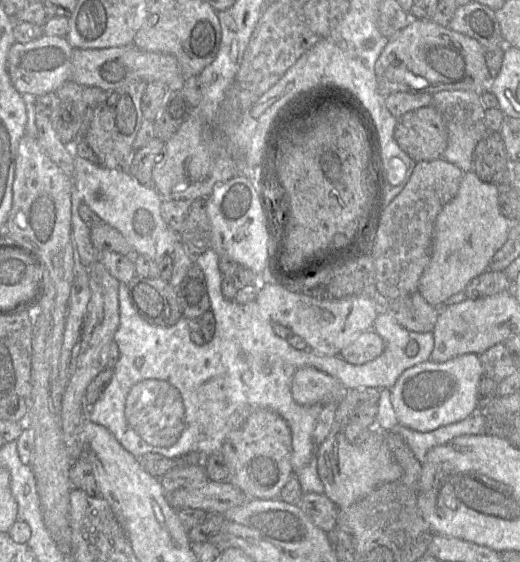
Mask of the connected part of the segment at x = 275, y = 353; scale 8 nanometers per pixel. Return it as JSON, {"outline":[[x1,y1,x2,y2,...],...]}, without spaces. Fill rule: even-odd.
{"outline":[[211,248,196,258,196,264,205,276,210,309,216,320,215,335,204,345,197,345,191,340,189,319,186,317,182,316,171,327,147,323,134,309,127,284,120,283,120,323,114,335,114,342,118,345,120,357,113,369,110,384,99,400,91,407,87,407,86,417,110,431,123,448,136,458,148,453,170,459,178,459,191,452,209,456,221,451,228,434,239,428,252,412,260,408,268,408,281,415,289,425,292,437,290,462,294,475,314,455,315,445,312,434,323,407,323,404,318,403,310,406,300,405,293,399,291,387,294,374,298,369,314,367,337,379,346,389,391,389,405,370,430,359,434,347,433,332,409,331,383,310,378,313,372,329,384,340,385,349,372,361,362,365,353,365,340,355,327,356,312,350,295,349,274,333,272,322,261,312,255,301,240,305,234,300,224,298,221,292,223,275,219,270,218,261,219,256]]}

